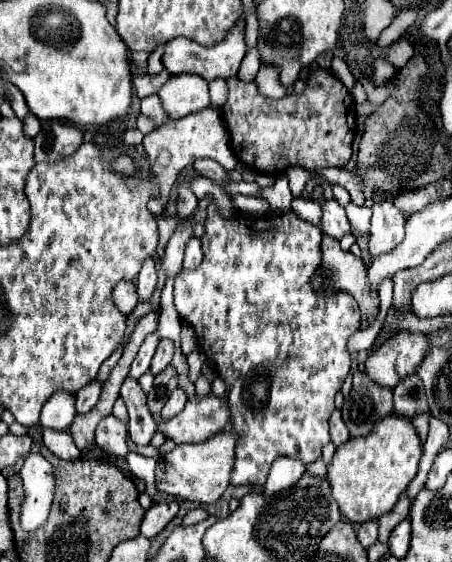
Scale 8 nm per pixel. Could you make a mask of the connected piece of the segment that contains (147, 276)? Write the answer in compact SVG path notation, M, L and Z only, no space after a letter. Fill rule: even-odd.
M147 258L143 262L143 268L137 276L137 294L139 294L139 300L149 300L153 290L157 286L157 270L155 270L155 262L153 258Z

